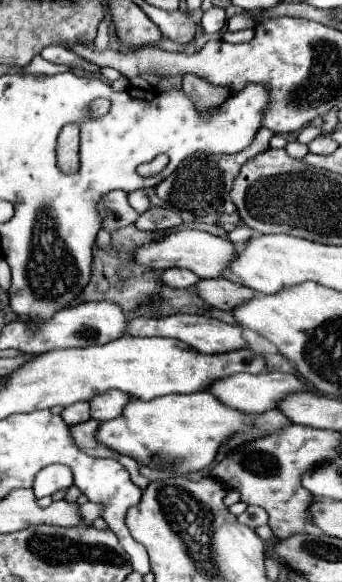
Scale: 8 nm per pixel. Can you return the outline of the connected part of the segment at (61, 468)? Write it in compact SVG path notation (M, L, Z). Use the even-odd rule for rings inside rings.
M49 465L41 469L35 477L35 497L47 497L61 489L69 489L73 485L73 473L67 469L67 465Z

